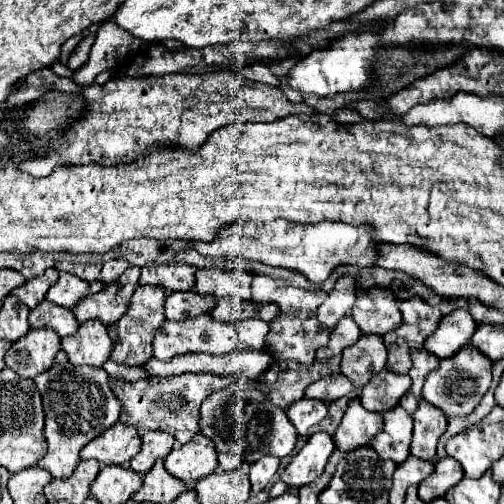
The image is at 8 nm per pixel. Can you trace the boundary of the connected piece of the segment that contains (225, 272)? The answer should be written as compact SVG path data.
M207 267L195 273L195 291L203 295L213 295L213 297L229 295L235 299L249 299L251 279L253 279L253 273L247 273L247 271Z

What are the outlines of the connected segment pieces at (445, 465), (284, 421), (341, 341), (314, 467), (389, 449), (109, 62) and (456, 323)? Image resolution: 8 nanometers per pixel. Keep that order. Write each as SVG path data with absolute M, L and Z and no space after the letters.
M445 457L439 459L435 463L435 471L419 485L419 497L421 501L429 503L433 499L439 499L447 493L447 489L451 489L453 485L457 485L463 477L463 469L459 465L459 461Z
M229 385L227 389L211 393L201 405L201 427L203 435L215 443L217 451L231 451L247 463L259 461L265 455L283 459L297 443L297 431L285 411L275 407L261 391L249 385L243 389Z
M345 315L345 317L337 323L337 327L331 331L329 343L327 343L323 349L319 349L315 357L317 357L317 359L329 359L329 357L333 357L333 355L339 355L339 353L343 353L345 347L353 345L359 337L361 337L361 329L355 325L355 321L353 321L349 315Z
M313 433L309 437L307 445L285 467L281 479L289 487L301 487L305 483L315 481L323 473L325 463L329 459L329 455L333 453L333 449L335 449L335 445L333 445L331 435L327 435L327 433Z
M397 405L395 409L383 413L383 419L383 433L379 433L371 445L383 459L405 461L409 457L409 443L413 433L411 415Z
M111 19L105 21L97 31L97 39L91 47L87 63L73 71L73 81L79 87L93 85L99 73L113 69L119 63L119 59L133 57L141 45L143 45L141 39L135 39L127 31L119 29Z
M465 309L451 311L449 315L445 315L439 321L439 325L431 333L431 337L427 337L425 349L429 353L437 355L439 359L451 357L451 355L455 355L455 351L459 351L463 345L469 343L471 335L475 333L475 327L477 327L477 323Z

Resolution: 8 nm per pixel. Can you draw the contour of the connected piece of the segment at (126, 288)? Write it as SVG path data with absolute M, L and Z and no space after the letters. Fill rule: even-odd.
M129 267L123 271L121 277L117 277L117 281L105 285L105 289L101 289L99 293L83 297L73 309L75 319L79 323L85 323L89 319L99 319L105 325L113 325L115 321L119 321L127 311L129 299L137 287L139 271L141 267Z

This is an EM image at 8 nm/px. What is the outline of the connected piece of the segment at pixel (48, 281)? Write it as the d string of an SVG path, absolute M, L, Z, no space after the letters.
M47 269L43 275L39 275L39 277L35 277L35 279L31 279L31 281L27 281L27 283L23 283L19 289L13 289L11 291L11 295L15 295L15 297L19 297L29 309L35 309L43 299L45 299L45 293L49 291L49 287L57 281L57 269Z

